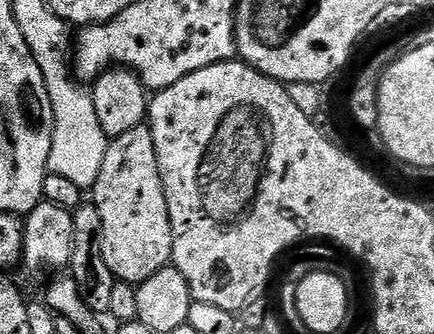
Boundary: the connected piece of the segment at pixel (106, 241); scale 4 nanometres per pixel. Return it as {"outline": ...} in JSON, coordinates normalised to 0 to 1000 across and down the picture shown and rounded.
{"outline":[[[339,365],[281,398],[281,410],[256,419],[244,446],[244,482],[235,482],[235,518],[226,518],[226,542],[207,563],[207,602],[226,626],[226,650],[235,650],[235,769],[253,817],[279,847],[318,853],[336,841],[336,829],[355,829],[355,817],[389,796],[396,781],[396,677],[392,638],[382,614],[382,578],[373,554],[373,530],[364,506],[364,458],[355,458],[355,410]]]}

